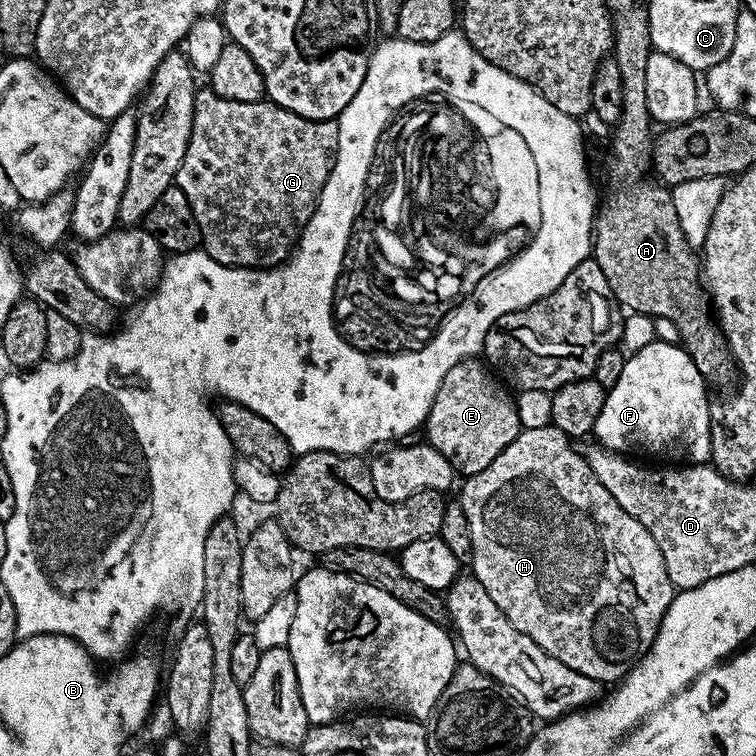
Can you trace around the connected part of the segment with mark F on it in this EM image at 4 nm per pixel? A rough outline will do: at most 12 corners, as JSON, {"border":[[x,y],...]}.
{"border":[[653,339],[604,393],[610,452],[708,464],[709,385]]}

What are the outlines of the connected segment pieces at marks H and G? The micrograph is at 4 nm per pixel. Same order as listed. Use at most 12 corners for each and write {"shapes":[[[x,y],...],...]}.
{"shapes":[[[562,430],[458,501],[471,575],[546,654],[619,682],[674,589]],[[197,91],[174,184],[231,268],[292,255],[336,120]]]}

